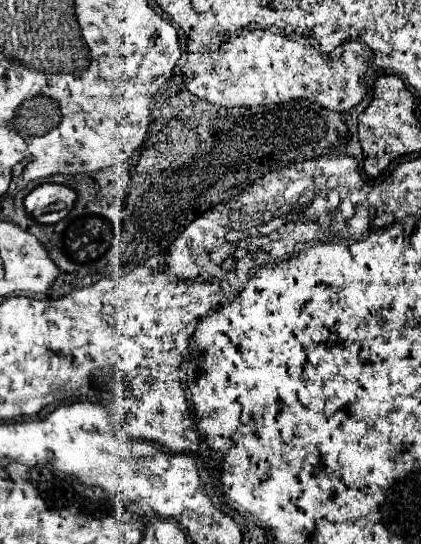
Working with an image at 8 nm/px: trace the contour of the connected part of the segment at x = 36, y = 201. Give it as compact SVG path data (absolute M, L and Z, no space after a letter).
M38 185L24 197L24 211L42 225L54 225L64 219L72 205L76 193L66 185Z

